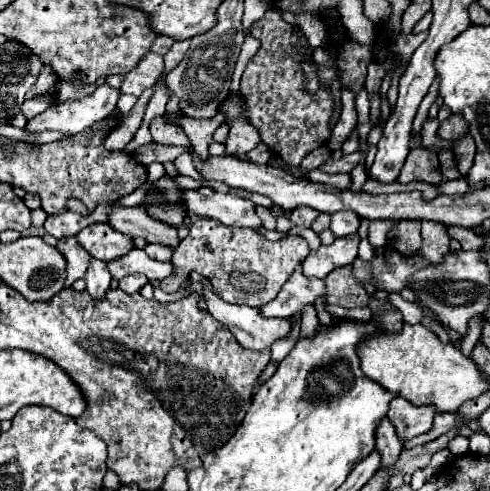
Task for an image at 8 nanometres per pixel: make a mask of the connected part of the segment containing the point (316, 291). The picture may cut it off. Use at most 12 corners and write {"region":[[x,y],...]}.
{"region":[[302,265],[282,293],[260,311],[292,317],[326,295],[322,279],[302,277]]}

